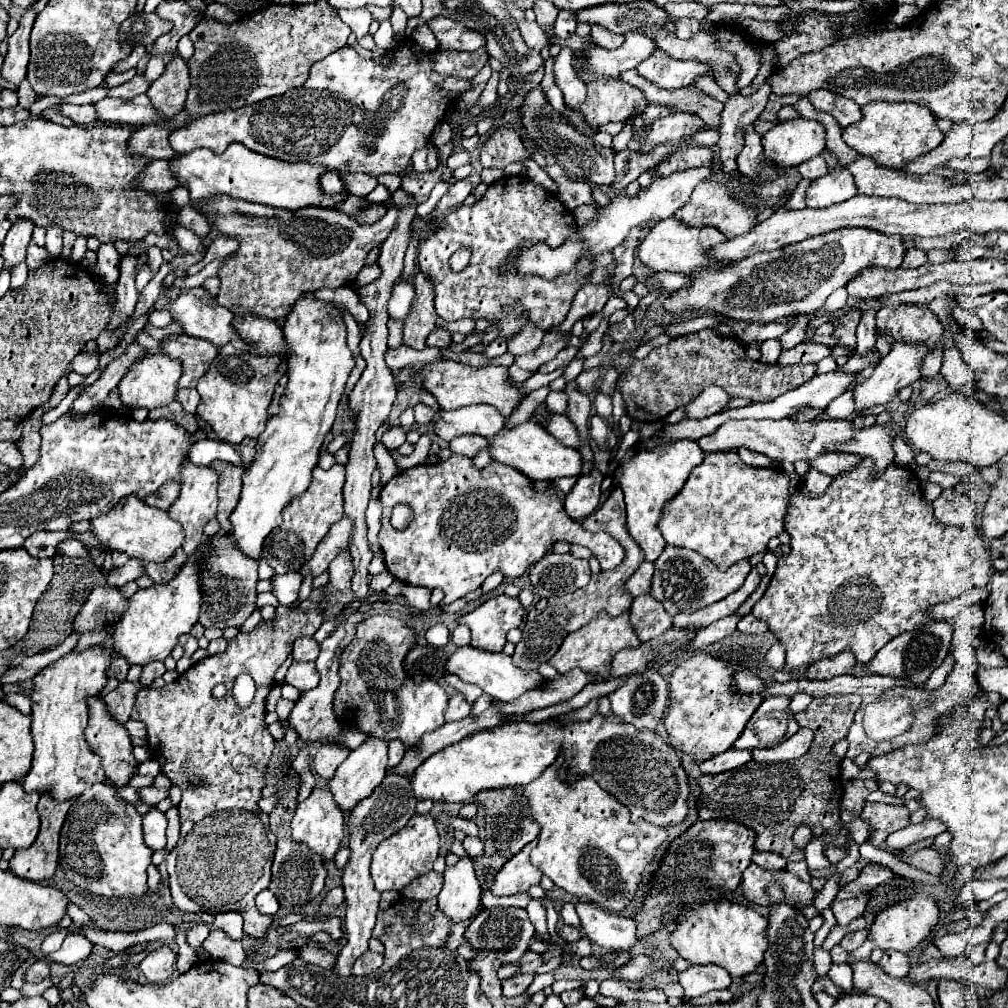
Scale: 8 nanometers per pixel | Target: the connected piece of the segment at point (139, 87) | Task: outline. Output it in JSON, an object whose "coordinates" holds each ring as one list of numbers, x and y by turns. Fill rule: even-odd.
{"coordinates":[[138,73,138,75,136,75,132,81,128,81,128,83,120,85,120,87,108,89,108,95,110,95,110,97,132,99,132,97,136,97,136,95,140,95,140,93,146,93,150,85,152,85,152,83,150,83,150,81,144,77,144,73]]}

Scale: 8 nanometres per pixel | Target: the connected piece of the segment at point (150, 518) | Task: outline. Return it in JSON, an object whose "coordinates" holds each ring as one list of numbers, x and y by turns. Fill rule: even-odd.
{"coordinates":[[126,497,122,499,108,515,92,519,94,533,98,539,112,549,124,551,128,557,136,557,142,561,154,561,154,563,164,563,174,553,182,547,184,543,184,529,178,525,178,521,170,519,166,511,158,507,150,507,138,497]]}

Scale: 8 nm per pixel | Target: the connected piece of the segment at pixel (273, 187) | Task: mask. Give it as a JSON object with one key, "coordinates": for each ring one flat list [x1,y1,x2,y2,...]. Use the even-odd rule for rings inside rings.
{"coordinates":[[232,143,222,155,210,153,210,149,196,149,188,155,176,155,170,161,170,169,178,175,180,183,190,189,190,199,194,203,210,201,214,195,228,195,232,199,298,211,304,207,336,209,348,197,346,187,340,193,326,193,320,187,320,177,326,173,326,167,322,165,288,163,274,157,262,157,260,153,250,153,250,149,238,143]]}

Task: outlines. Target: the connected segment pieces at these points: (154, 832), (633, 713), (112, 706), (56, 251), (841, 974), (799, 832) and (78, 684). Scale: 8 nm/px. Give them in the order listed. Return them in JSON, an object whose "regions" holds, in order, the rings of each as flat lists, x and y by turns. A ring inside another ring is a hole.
{"regions":[[[154,807,142,817,142,825,144,825,144,843,152,851,166,849,166,815]],[[656,671,632,675,608,695,612,713,638,729,654,731,666,715,668,683]],[[124,681,124,683,120,683,120,687,116,691,112,691,112,693,108,693,108,695,102,697,102,701,108,707,108,713,120,725,124,725,130,719,130,711,132,711,132,705,134,705,134,697,136,697,136,691,140,687,142,687,140,683]],[[50,227,46,229,46,251,54,257,60,257,60,251,62,251,62,229,58,227]],[[834,963,828,971,828,977,842,989,842,993,846,993,846,989,852,985,852,967,846,963]],[[807,824,800,825,793,835,793,843,799,849,805,849,812,839,812,830]],[[92,645,86,651,70,651,44,671,34,677,34,693,32,693,32,737,34,737,34,761,30,773,22,779,26,791,50,791,56,801,68,801,84,793,86,787,104,781,104,773,100,767,100,757,90,753,90,747,84,741,84,729,88,723,88,697,100,697,102,689,108,681,108,665,110,665,110,649,102,645]]]}

